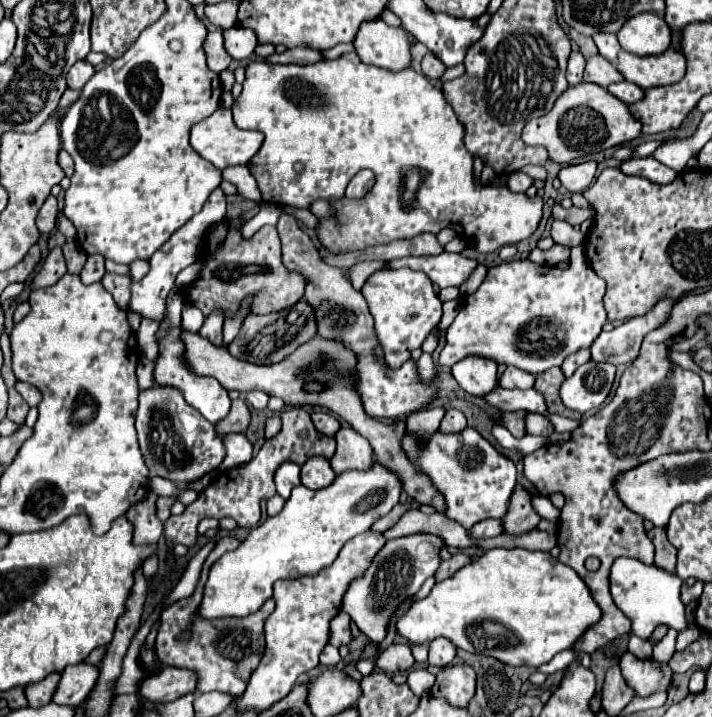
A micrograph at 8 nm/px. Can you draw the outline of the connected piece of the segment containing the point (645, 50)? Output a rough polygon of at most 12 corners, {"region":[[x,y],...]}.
{"region":[[643,13],[617,33],[635,55],[657,55],[671,45],[665,19]]}

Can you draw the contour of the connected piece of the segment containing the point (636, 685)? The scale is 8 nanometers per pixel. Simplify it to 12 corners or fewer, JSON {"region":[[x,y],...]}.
{"region":[[621,657],[623,677],[647,697],[665,691],[673,671],[667,663]]}

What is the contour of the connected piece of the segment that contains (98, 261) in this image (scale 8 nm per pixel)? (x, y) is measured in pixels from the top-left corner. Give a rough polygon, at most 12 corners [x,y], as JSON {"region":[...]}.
{"region":[[87,255],[81,281],[91,285],[105,275],[105,259]]}

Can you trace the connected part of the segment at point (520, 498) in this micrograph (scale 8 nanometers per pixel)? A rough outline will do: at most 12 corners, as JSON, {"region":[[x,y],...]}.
{"region":[[523,485],[515,487],[503,517],[507,533],[521,535],[537,527],[533,509]]}

